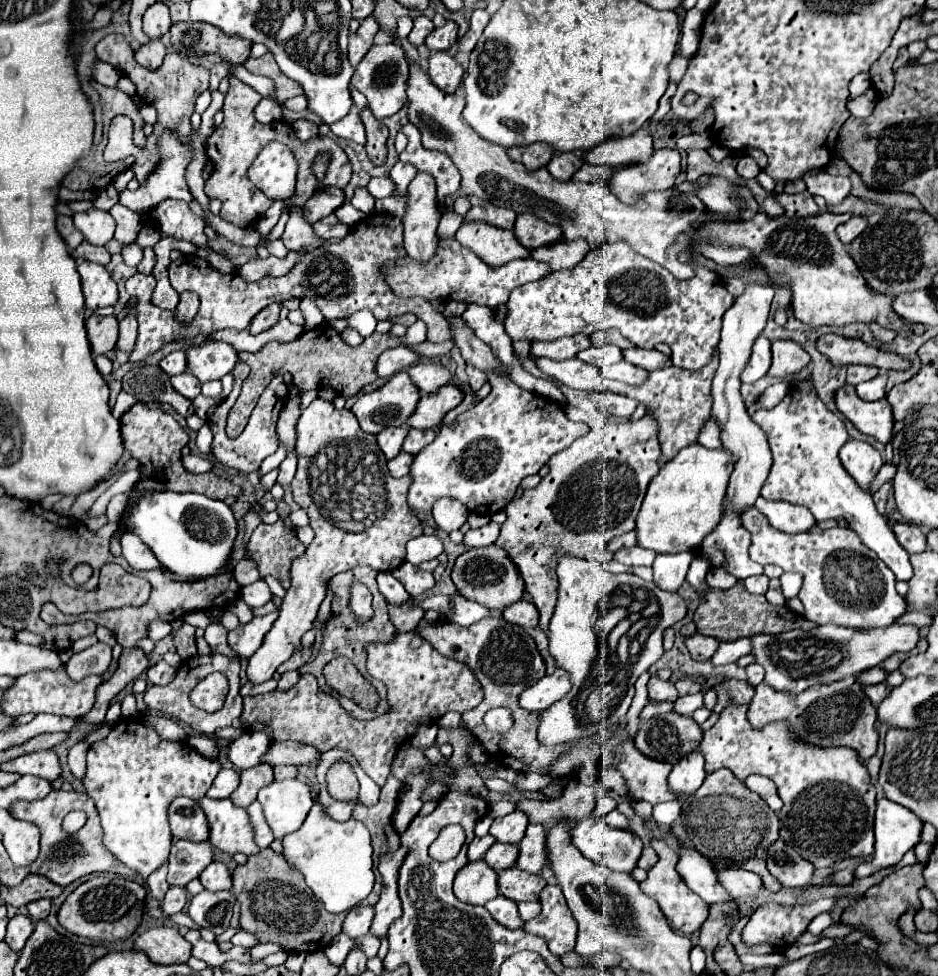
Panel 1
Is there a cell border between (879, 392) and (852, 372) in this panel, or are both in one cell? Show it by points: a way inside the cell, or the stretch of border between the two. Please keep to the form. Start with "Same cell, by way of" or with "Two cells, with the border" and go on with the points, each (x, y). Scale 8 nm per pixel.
Two cells, with the border (855, 386), (857, 386), (859, 383), (864, 383), (865, 381), (870, 381), (871, 379), (874, 379), (875, 377), (877, 377), (879, 371)

